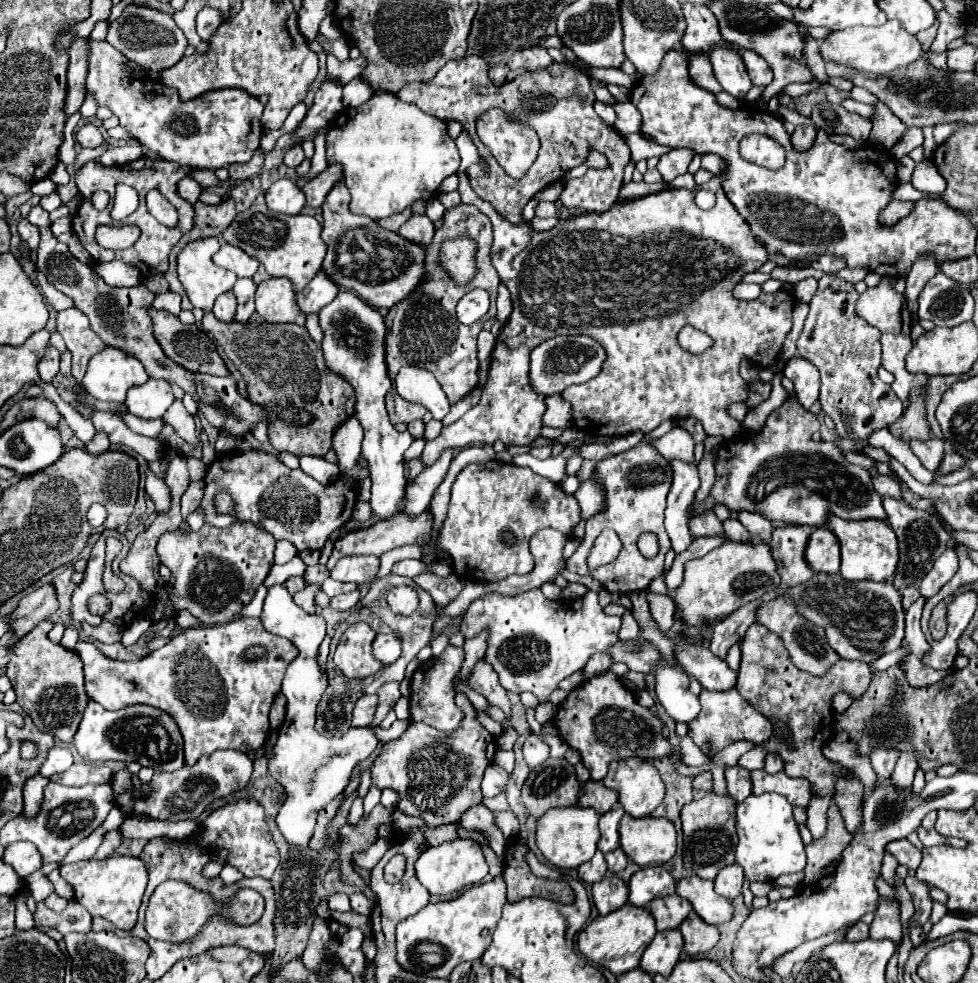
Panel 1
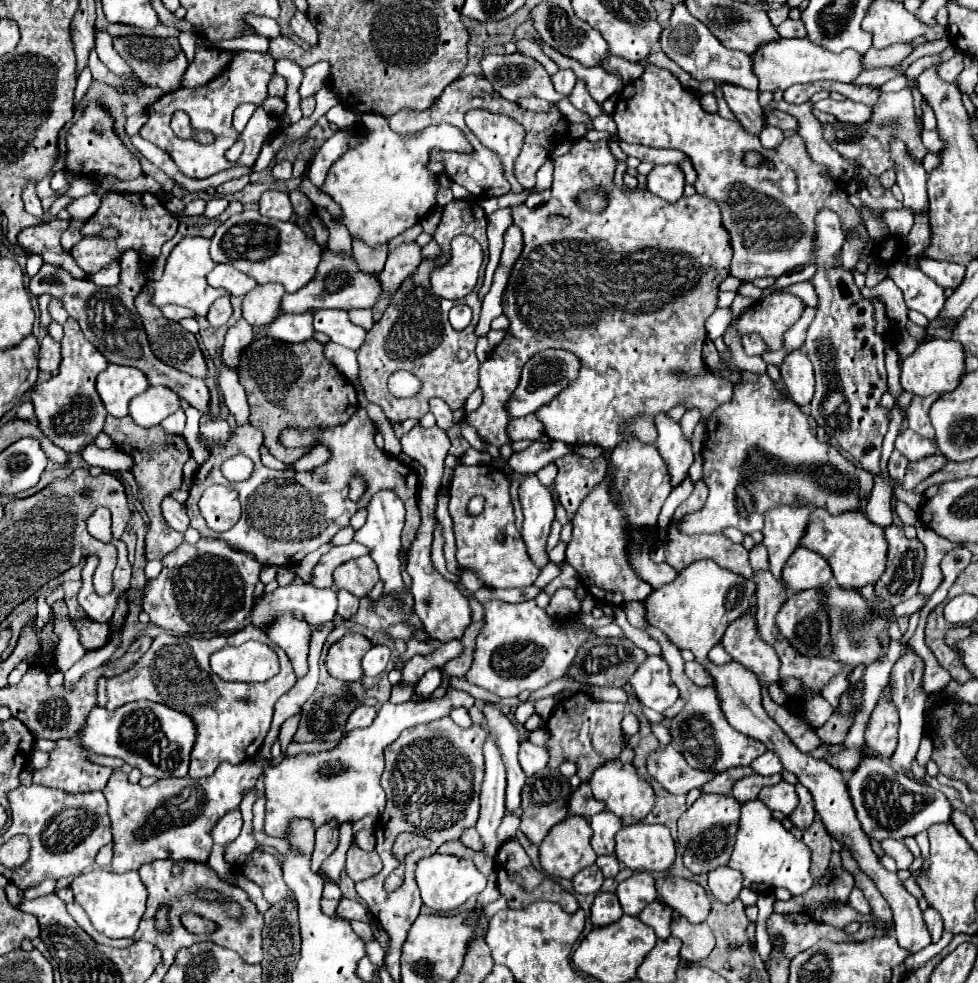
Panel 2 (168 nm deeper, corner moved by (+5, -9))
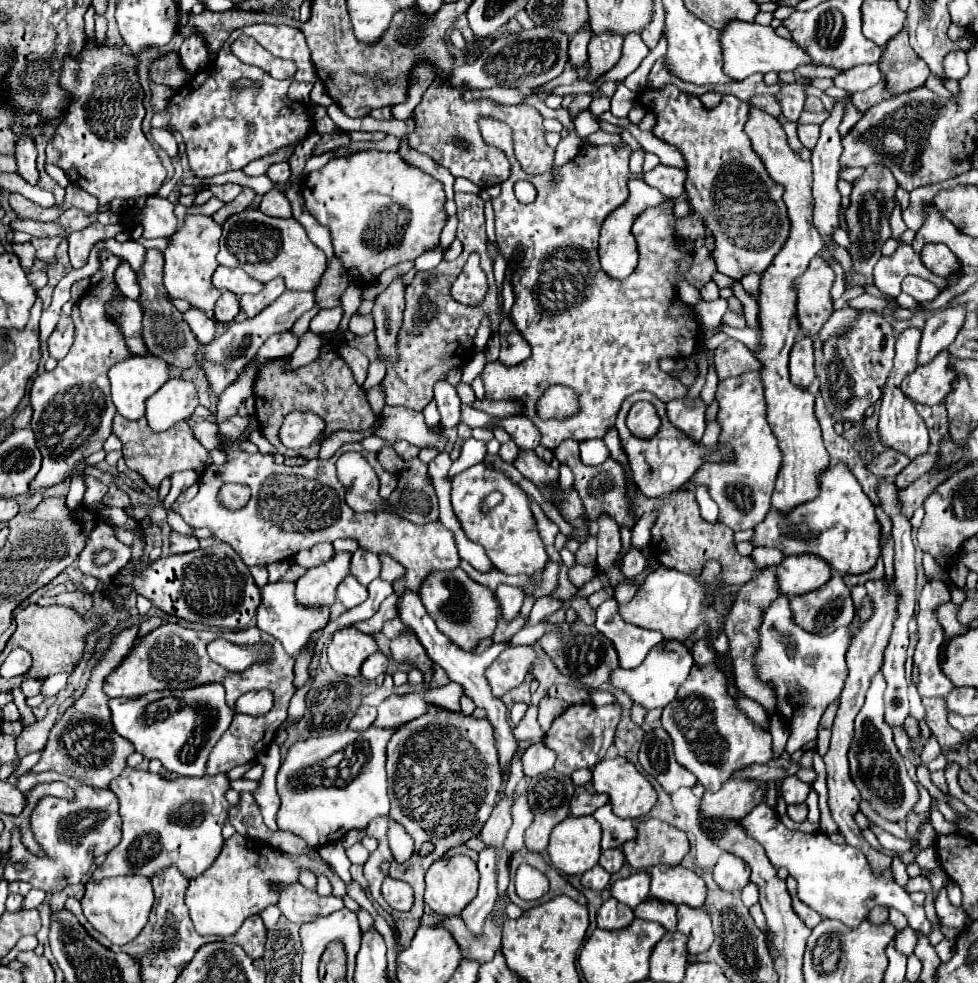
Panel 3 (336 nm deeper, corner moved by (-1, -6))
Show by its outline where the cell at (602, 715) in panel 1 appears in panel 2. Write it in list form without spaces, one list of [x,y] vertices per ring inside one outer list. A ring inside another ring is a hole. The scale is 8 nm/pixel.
[[[578,692],[558,702],[554,714],[550,716],[546,730],[548,740],[544,748],[550,754],[550,768],[556,770],[564,762],[578,764],[580,780],[590,780],[592,772],[608,760],[618,758],[624,748],[622,742],[622,718],[624,718],[626,704],[612,704],[612,702],[596,702],[588,694]]]

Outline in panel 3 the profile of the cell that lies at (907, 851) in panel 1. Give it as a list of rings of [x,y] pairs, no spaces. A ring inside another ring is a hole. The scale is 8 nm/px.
[[[870,823],[870,829],[876,833],[876,837],[878,837],[878,841],[880,841],[880,845],[882,845],[884,849],[894,851],[894,853],[908,853],[908,851],[912,851],[912,845],[910,845],[908,841],[902,841],[902,839],[898,839],[898,837],[886,833],[884,829],[876,827],[874,823]]]

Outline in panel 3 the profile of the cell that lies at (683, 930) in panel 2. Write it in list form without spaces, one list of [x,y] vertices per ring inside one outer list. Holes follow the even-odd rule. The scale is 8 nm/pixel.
[[[678,905],[678,931],[688,937],[688,953],[700,955],[710,949],[714,941],[712,921],[702,909]]]

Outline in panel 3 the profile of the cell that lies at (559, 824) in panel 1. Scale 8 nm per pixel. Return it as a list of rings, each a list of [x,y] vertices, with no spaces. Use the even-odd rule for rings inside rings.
[[[566,817],[550,835],[548,855],[554,869],[566,875],[582,875],[600,859],[600,825],[588,817]]]

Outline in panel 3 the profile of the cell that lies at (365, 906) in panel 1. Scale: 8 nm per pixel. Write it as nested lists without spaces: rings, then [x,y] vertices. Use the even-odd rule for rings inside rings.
[[[302,883],[294,885],[278,885],[282,893],[278,895],[278,909],[292,923],[306,923],[322,915],[330,915],[334,911],[344,909],[344,901],[340,897],[320,897],[316,891],[306,889]]]

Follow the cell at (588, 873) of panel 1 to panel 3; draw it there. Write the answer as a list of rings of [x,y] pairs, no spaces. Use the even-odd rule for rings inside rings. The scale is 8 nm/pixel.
[[[596,865],[596,867],[592,867],[590,871],[586,871],[580,881],[582,881],[582,885],[588,887],[588,889],[602,891],[602,889],[608,885],[608,881],[610,881],[610,873],[604,871],[600,865]]]

